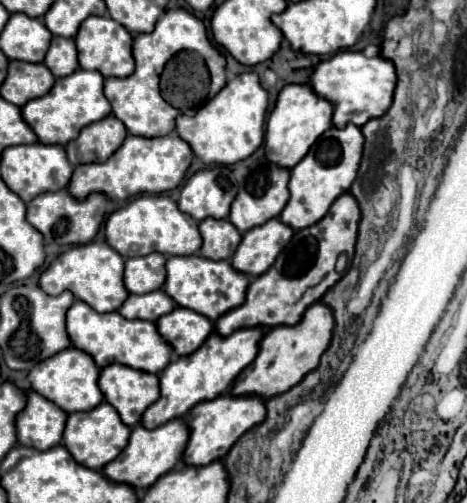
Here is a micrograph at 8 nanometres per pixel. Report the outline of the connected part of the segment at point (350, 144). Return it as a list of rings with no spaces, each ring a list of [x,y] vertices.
[[[352,123],[346,129],[330,127],[328,131],[324,131],[310,147],[306,157],[290,169],[290,199],[280,213],[280,221],[294,231],[318,223],[328,213],[334,199],[344,195],[356,179],[356,171],[362,157],[362,143],[362,131]]]

